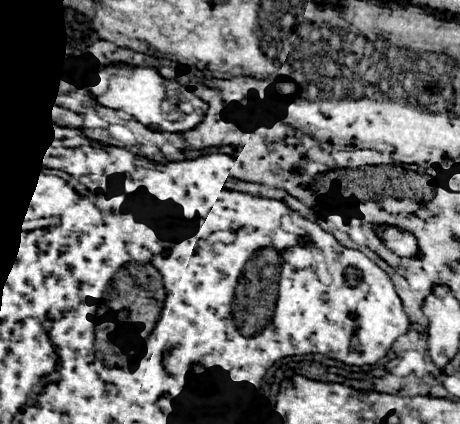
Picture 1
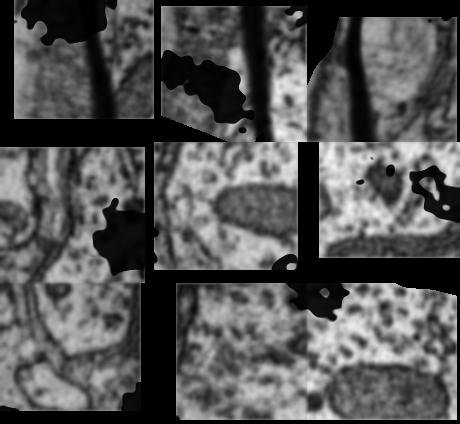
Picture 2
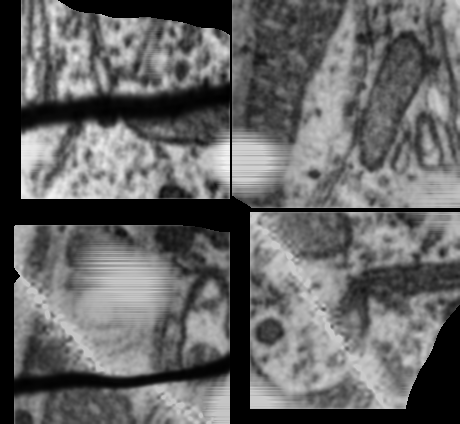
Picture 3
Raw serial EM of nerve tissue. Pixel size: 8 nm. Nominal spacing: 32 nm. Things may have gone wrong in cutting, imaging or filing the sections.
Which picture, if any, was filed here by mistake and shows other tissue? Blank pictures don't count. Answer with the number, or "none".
none

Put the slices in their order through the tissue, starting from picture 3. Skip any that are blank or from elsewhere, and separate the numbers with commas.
3, 2, 1

